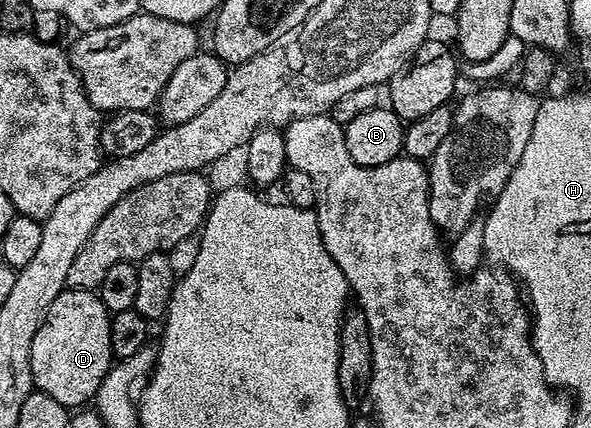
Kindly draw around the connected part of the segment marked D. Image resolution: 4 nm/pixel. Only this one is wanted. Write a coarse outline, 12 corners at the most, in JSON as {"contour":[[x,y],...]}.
{"contour":[[96,290],[59,293],[31,341],[36,390],[70,409],[115,360]]}

